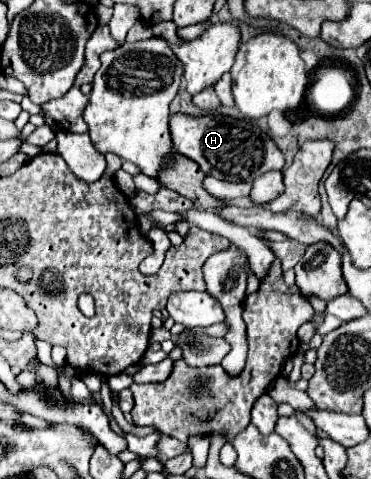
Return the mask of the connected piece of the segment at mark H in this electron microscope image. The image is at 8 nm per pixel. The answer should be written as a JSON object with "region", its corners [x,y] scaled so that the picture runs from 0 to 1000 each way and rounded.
{"region":[[[477,234],[456,242],[456,259],[472,317],[531,338],[558,367],[612,380],[682,380],[693,367],[768,347],[768,326],[747,301],[671,251],[639,251],[623,242],[606,242],[601,251],[596,238],[504,242]]]}

